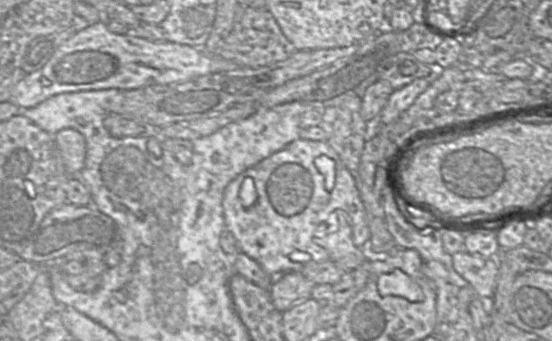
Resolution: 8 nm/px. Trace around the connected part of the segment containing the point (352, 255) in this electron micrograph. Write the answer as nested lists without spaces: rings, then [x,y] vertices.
[[[336,210],[339,228],[329,234],[316,234],[314,241],[325,248],[330,260],[344,272],[352,271],[361,266],[367,259],[360,247],[353,242],[353,231],[346,211]]]

